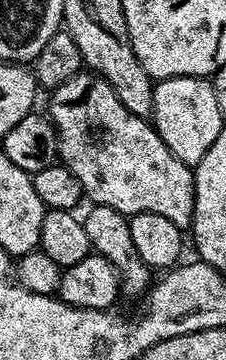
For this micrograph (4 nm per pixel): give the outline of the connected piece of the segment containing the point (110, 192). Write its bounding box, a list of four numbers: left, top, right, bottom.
[49,69,195,229]

